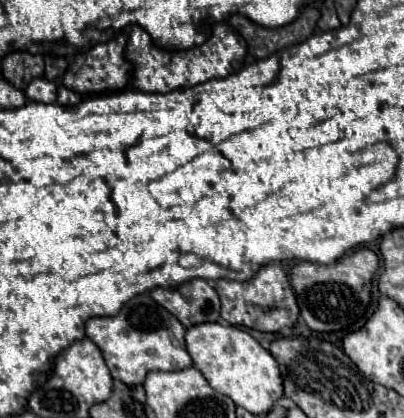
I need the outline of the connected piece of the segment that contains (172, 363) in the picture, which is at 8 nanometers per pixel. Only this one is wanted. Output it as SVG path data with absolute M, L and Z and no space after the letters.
M140 294L128 300L112 318L90 318L86 322L86 336L102 350L112 378L138 386L152 370L172 372L184 370L192 364L184 342L186 328L166 308L156 304L150 294Z

